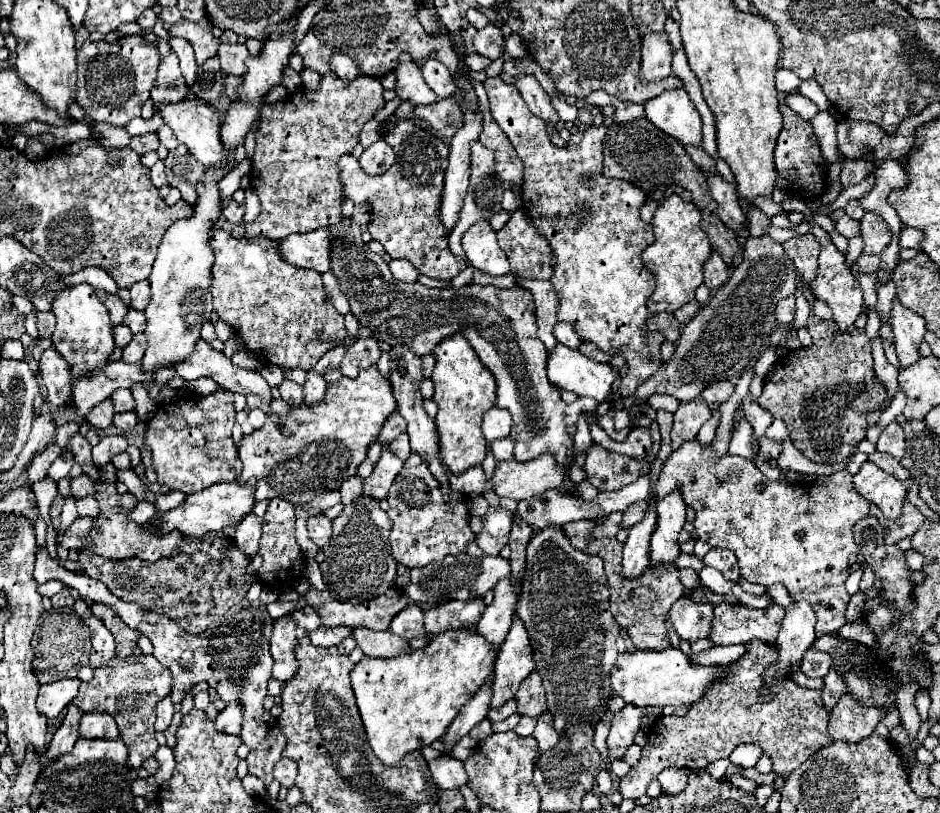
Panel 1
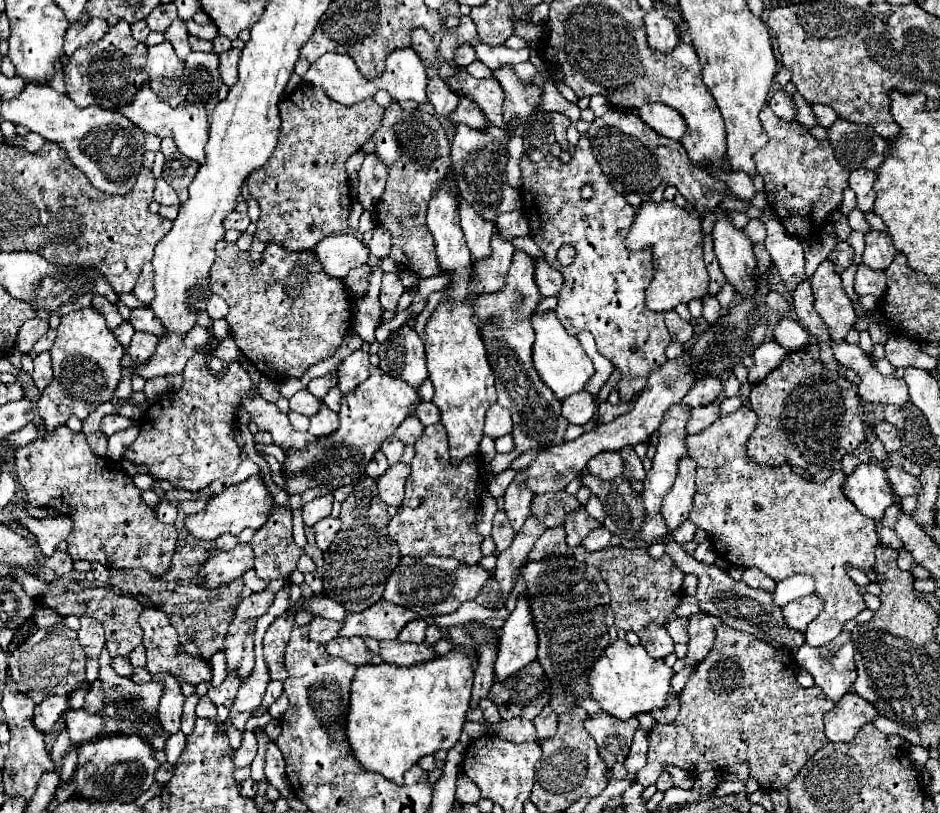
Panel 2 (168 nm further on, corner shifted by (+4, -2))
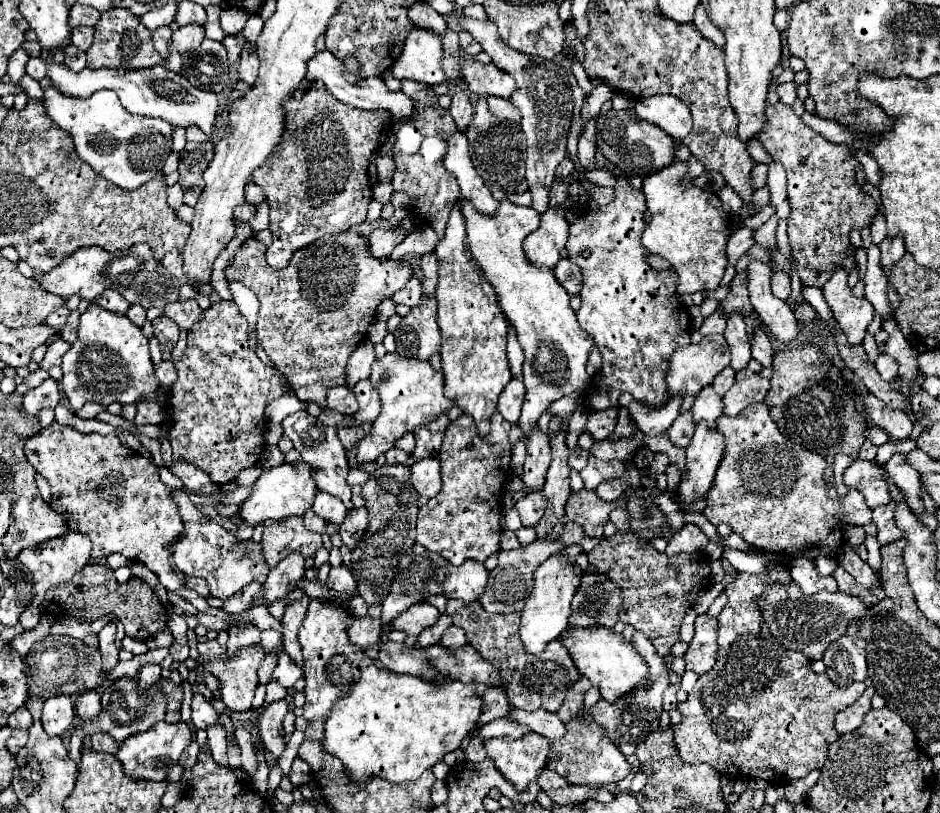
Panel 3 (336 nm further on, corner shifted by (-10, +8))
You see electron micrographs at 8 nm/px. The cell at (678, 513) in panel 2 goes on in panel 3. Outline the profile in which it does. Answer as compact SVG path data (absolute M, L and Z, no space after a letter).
M697 424L697 430L685 450L689 472L679 484L679 498L691 504L709 492L725 452L725 440L721 432L707 424Z

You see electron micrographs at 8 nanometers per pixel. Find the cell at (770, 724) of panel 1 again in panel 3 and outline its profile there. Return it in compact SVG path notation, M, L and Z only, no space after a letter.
M777 566L763 570L759 574L739 574L725 590L727 604L717 618L717 644L719 654L711 672L699 676L695 690L689 694L687 702L677 708L683 714L683 722L675 726L675 744L681 758L687 764L711 764L723 776L729 778L761 778L767 782L783 784L785 780L805 778L811 770L821 768L827 758L829 746L839 738L833 722L835 714L851 706L865 690L863 682L855 682L849 688L831 684L825 674L815 674L811 662L801 652L791 652L781 648L771 636L761 608L755 600L771 584L791 584L791 574L787 566Z

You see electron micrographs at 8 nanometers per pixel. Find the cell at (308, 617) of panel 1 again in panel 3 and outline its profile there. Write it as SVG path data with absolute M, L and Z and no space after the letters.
M371 616L355 618L353 626L349 628L347 634L349 634L351 642L357 644L357 646L363 646L363 648L377 646L377 644L381 644L381 638L379 638L379 634L381 634L381 620L375 620Z

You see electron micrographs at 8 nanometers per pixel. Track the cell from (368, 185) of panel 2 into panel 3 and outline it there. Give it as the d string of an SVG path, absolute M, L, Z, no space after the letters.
M377 156L375 158L375 166L377 166L377 178L379 178L379 182L385 182L385 180L391 180L393 178L393 172L395 172L393 158Z

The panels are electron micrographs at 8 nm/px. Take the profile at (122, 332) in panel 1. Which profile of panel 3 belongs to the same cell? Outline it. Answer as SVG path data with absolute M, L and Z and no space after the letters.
M133 304L133 306L125 312L125 316L127 316L135 326L139 326L139 328L141 328L141 326L145 324L145 320L147 320L147 318L145 318L145 308L141 308L141 306L137 306L137 304Z

